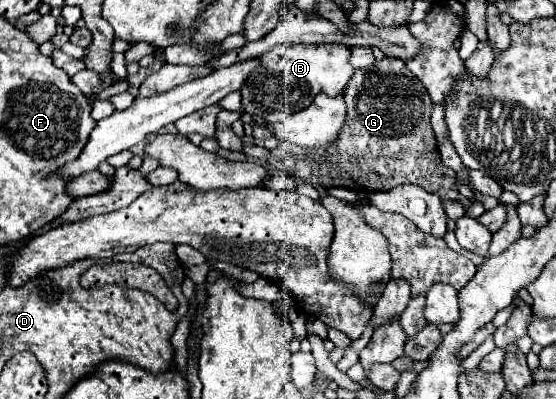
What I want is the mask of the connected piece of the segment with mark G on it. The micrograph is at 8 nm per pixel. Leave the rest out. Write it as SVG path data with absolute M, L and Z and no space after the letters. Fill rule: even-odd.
M385 57L377 61L371 69L357 69L347 89L343 91L343 97L347 103L347 117L335 143L331 143L325 149L301 149L287 141L281 141L281 145L271 151L271 157L267 159L267 163L313 187L323 187L323 189L347 187L351 191L371 193L371 191L389 191L395 185L413 183L423 187L429 193L439 193L443 199L451 199L451 201L455 199L465 209L471 207L471 199L463 197L455 187L455 175L453 175L455 171L451 171L449 167L441 163L437 141L429 123L431 111L433 111L429 93L427 89L423 89L423 83L407 69L407 65L401 59Z

